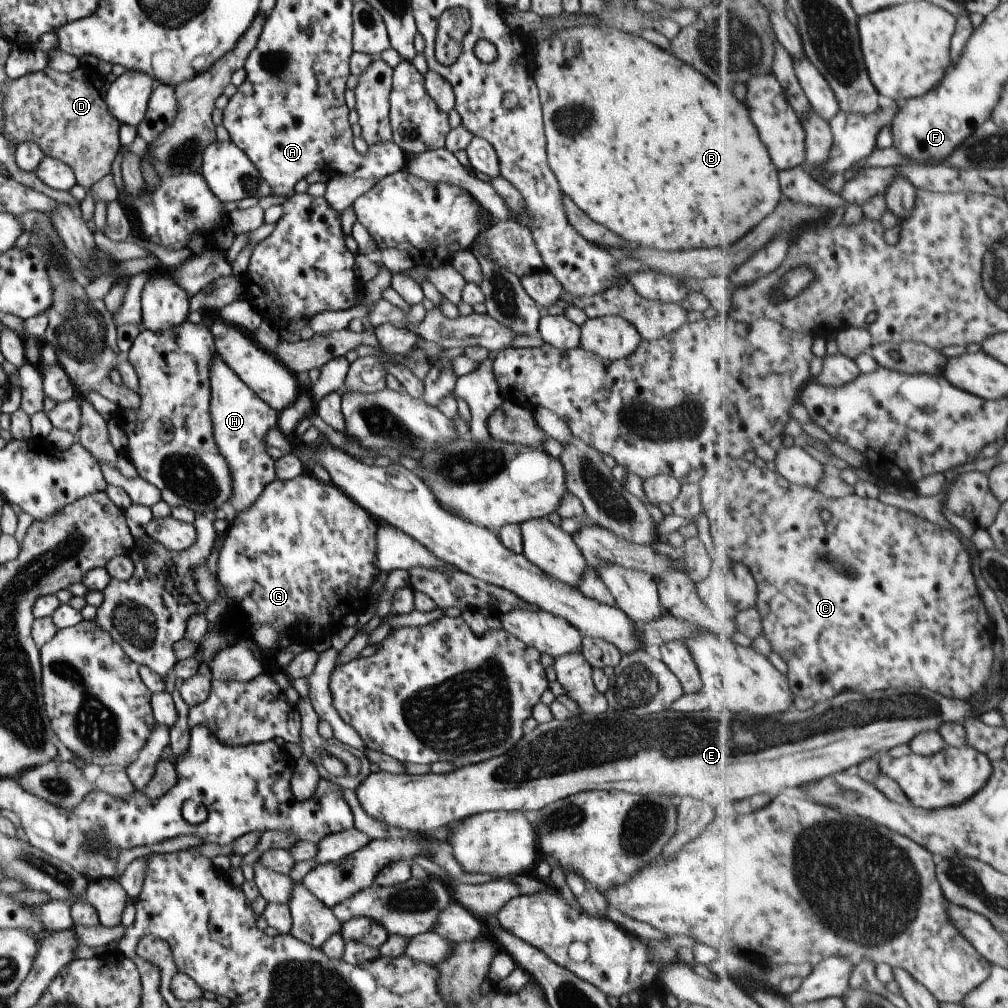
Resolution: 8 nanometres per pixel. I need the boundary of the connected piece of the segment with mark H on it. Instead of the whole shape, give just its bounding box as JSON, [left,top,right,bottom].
[210,354,279,515]

